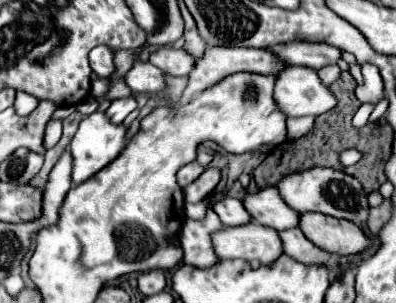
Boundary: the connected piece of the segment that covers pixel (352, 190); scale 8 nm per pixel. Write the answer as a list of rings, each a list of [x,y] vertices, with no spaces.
[[[310,168],[310,170],[298,172],[298,174],[292,174],[292,176],[286,176],[284,180],[280,180],[278,190],[280,190],[280,196],[284,198],[284,202],[288,202],[300,214],[320,212],[320,214],[328,214],[334,218],[352,220],[356,224],[364,224],[368,220],[370,206],[368,206],[366,192],[364,192],[360,180],[356,180],[354,176],[350,176],[342,170]]]

